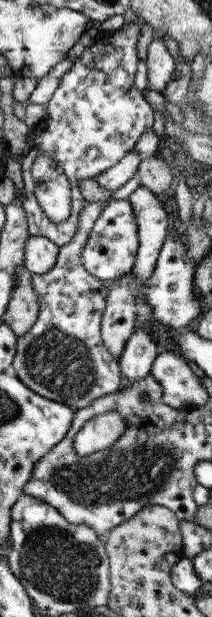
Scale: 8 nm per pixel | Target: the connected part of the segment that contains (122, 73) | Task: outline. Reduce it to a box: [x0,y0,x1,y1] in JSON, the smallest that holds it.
[20,16,154,247]

